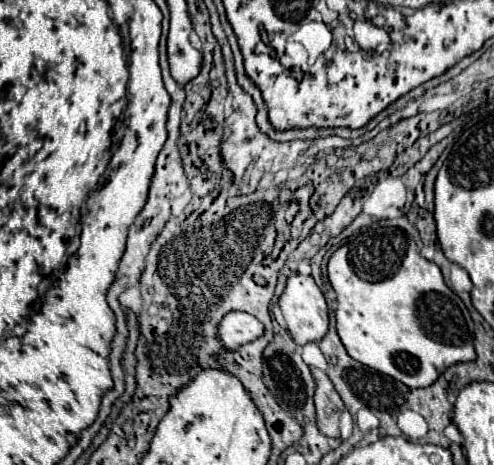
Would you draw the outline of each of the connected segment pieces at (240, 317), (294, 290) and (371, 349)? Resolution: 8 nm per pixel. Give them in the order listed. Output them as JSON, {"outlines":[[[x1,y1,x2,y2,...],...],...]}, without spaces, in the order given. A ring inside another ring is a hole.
{"outlines":[[[229,311,217,325,217,337,225,351,237,351,241,345,263,335,263,323,245,311]],[[291,275,283,295,279,297,279,307,297,345,321,341,325,337,329,327,327,305,311,275]],[[373,227,351,237,331,255,329,281,339,303,335,309,337,335,355,361,415,389,435,383,447,367,475,359,473,323,467,307,445,285,441,269,419,255,415,239,403,229]]]}

